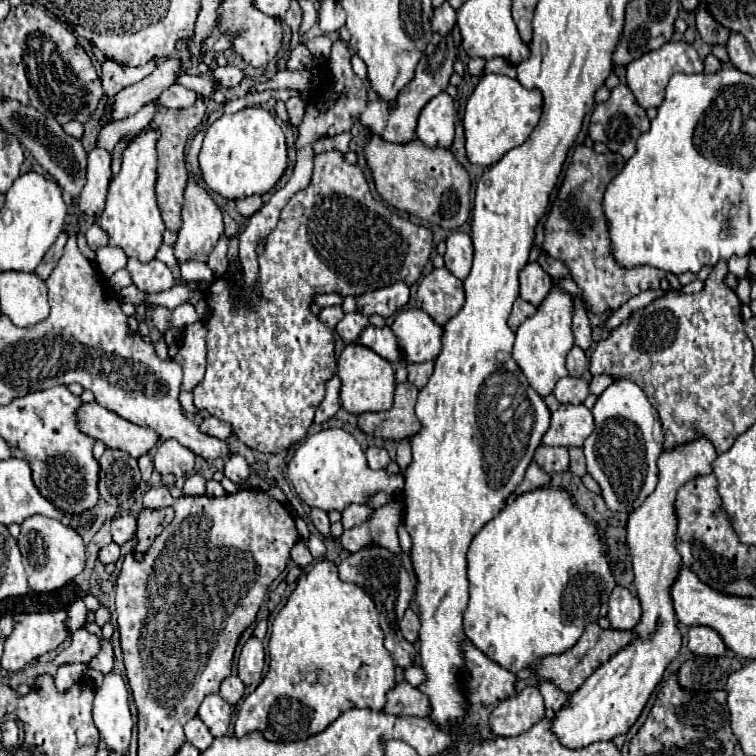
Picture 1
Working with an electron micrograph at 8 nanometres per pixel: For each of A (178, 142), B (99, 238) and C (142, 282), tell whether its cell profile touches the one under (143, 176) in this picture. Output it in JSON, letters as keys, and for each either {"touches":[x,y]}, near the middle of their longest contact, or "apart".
{"A":{"touches":[156,176]},"B":{"touches":[104,230]},"C":{"touches":[141,260]}}

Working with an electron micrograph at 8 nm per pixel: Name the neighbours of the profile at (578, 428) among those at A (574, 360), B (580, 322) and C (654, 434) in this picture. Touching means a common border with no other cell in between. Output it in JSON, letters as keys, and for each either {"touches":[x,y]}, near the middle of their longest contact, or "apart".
{"A":"apart","B":"apart","C":{"touches":[592,429]}}

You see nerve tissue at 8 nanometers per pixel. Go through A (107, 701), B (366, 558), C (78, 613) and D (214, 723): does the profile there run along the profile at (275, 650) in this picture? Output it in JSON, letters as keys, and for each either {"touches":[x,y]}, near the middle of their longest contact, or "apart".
{"A":"apart","B":{"touches":[376,610]},"C":"apart","D":{"touches":[232,721]}}

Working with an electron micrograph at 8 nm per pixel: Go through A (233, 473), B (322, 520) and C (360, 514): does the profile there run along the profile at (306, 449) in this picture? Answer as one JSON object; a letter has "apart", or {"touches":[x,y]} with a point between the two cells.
{"A":"apart","B":{"touches":[319,508]},"C":{"touches":[354,503]}}

